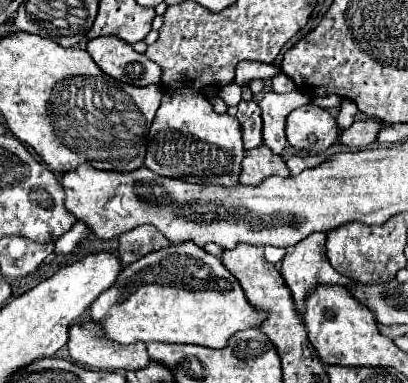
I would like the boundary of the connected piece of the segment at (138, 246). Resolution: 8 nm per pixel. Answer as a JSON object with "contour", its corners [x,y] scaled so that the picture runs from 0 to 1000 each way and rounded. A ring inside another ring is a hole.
{"contour":[[[348,587],[333,593],[304,614],[294,614],[294,676],[304,692],[319,692],[338,676],[348,676],[358,661],[407,645],[417,640],[417,629],[407,629],[407,619],[377,593],[377,587]]]}

